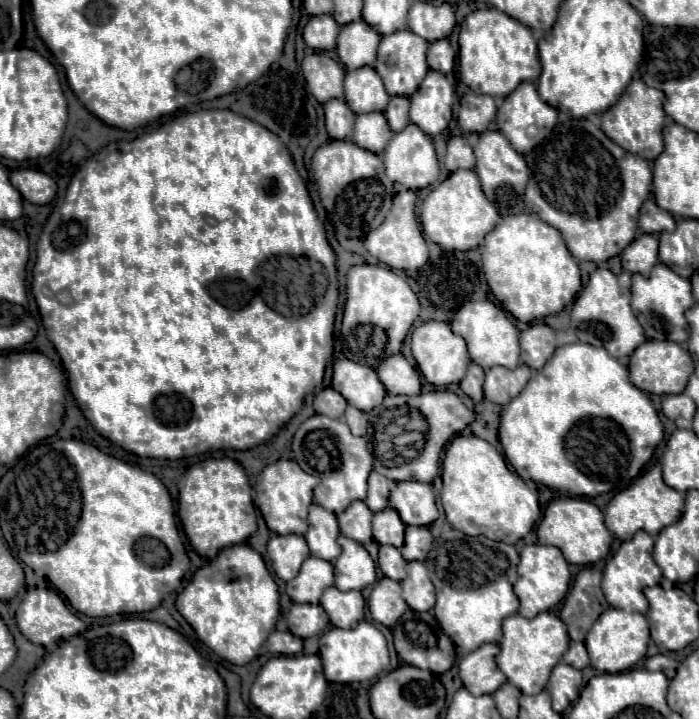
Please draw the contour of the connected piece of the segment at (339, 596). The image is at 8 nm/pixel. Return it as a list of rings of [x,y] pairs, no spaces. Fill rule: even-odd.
[[[336,586],[324,590],[320,606],[328,612],[332,626],[354,628],[364,618],[364,596],[358,590],[342,592]]]

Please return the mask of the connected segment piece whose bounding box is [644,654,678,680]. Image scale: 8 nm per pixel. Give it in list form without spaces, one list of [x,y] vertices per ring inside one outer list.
[[[656,654],[656,656],[650,656],[646,658],[646,664],[644,664],[648,670],[660,670],[664,672],[670,680],[674,678],[676,674],[676,668],[678,668],[678,662],[666,654]]]

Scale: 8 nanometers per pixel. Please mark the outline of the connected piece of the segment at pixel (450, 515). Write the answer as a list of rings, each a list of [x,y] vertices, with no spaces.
[[[472,434],[456,436],[446,448],[446,456],[441,465],[441,478],[444,480],[444,488],[442,488],[440,498],[442,498],[444,512],[446,512],[446,520],[454,530],[460,530],[468,536],[484,534],[490,540],[500,540],[504,544],[516,544],[535,527],[540,518],[541,510],[536,490],[528,488],[516,472],[508,470],[502,454],[482,438],[476,438]]]

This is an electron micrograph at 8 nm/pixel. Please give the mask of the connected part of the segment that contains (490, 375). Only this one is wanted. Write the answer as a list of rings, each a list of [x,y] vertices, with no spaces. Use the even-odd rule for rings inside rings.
[[[522,364],[516,370],[508,370],[504,366],[494,366],[486,370],[486,380],[484,380],[484,396],[490,402],[496,404],[508,404],[512,396],[516,396],[528,380],[528,368]],[[524,376],[524,378],[522,378]]]

